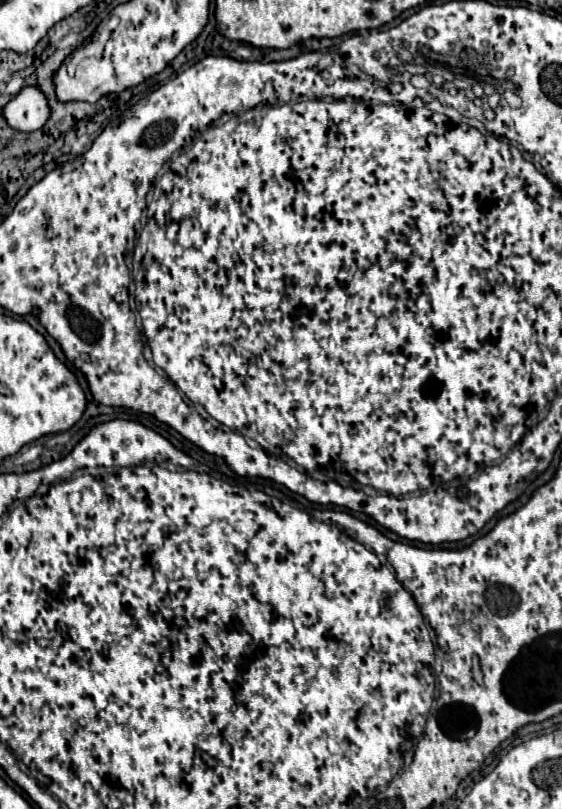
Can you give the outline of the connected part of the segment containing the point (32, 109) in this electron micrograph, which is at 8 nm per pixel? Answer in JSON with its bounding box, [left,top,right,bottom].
[2,88,48,132]

